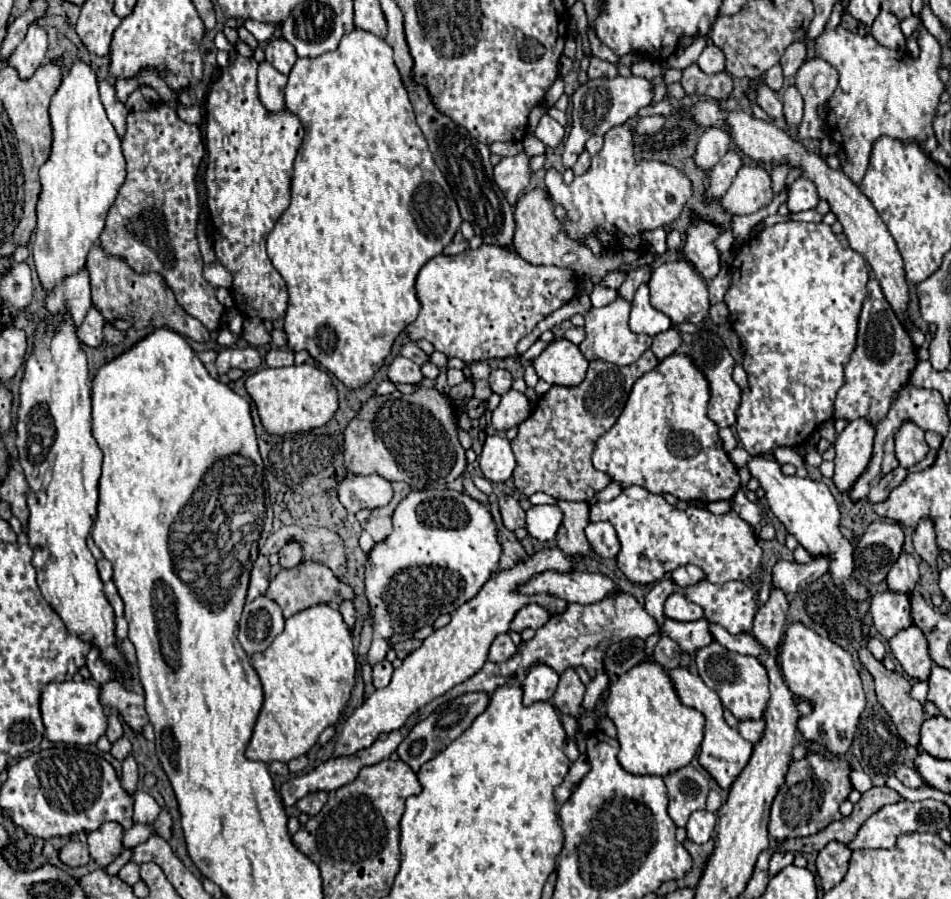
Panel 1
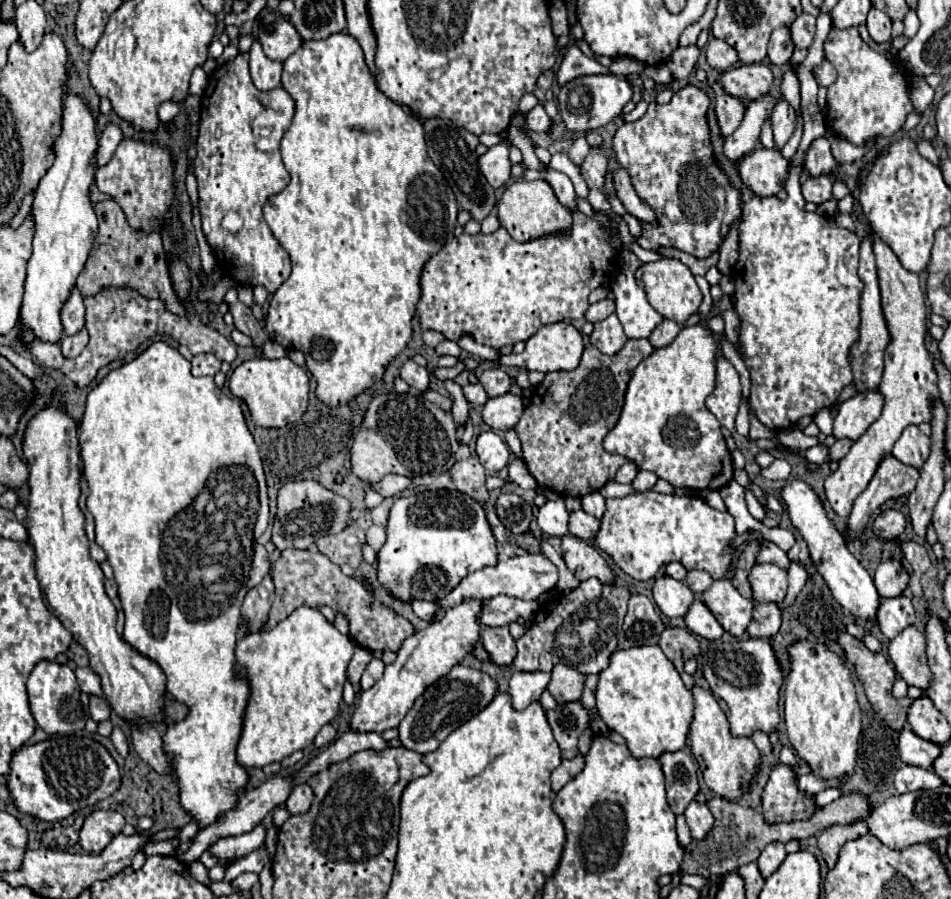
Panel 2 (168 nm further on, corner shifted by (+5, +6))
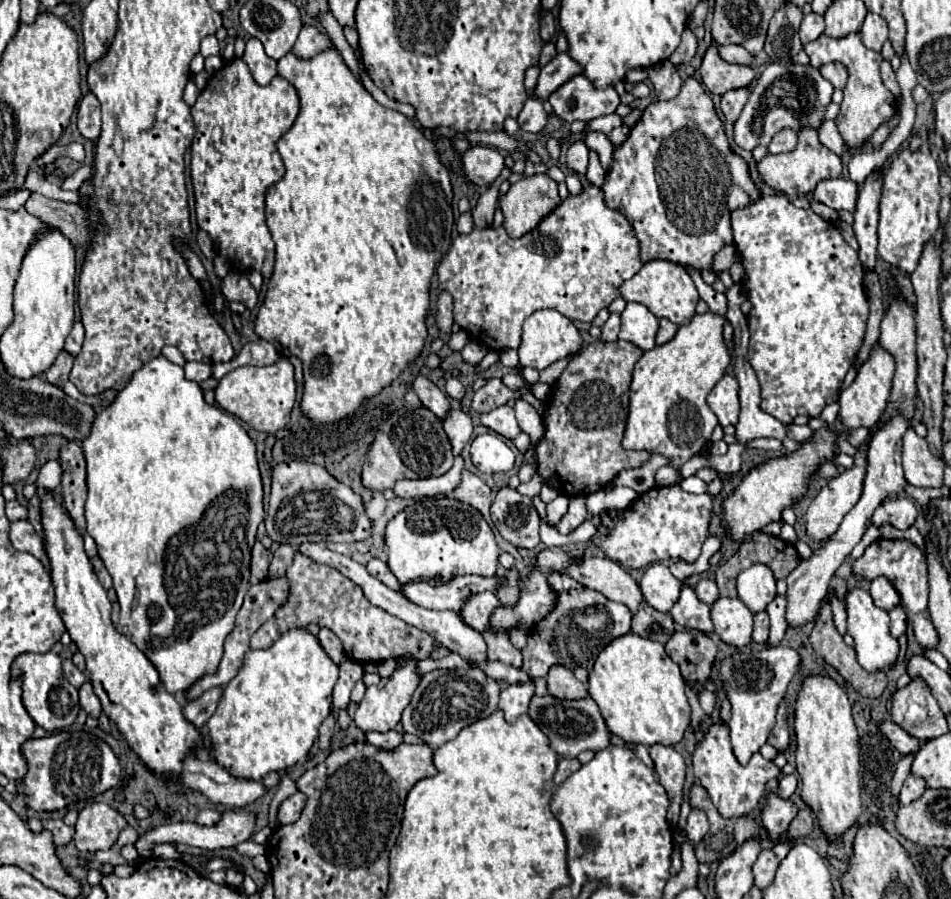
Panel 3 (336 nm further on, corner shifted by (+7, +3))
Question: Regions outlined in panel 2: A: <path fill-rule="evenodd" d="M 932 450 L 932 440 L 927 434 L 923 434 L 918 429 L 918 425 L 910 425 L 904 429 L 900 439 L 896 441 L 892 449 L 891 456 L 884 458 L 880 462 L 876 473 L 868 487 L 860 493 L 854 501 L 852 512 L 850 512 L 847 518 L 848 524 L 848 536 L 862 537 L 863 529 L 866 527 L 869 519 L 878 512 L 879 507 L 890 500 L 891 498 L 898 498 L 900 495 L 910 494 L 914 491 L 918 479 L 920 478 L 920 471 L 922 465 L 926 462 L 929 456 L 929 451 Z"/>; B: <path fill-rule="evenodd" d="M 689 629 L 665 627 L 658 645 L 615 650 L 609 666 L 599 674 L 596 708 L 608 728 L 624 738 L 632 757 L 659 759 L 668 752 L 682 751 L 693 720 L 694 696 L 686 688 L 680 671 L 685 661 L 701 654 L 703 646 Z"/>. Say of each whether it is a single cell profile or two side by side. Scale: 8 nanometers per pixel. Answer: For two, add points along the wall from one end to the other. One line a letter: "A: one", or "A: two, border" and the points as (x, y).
A: two, border (891, 455), (904, 463), (914, 465), (920, 469)
B: two, border (658, 645), (665, 657), (679, 671)

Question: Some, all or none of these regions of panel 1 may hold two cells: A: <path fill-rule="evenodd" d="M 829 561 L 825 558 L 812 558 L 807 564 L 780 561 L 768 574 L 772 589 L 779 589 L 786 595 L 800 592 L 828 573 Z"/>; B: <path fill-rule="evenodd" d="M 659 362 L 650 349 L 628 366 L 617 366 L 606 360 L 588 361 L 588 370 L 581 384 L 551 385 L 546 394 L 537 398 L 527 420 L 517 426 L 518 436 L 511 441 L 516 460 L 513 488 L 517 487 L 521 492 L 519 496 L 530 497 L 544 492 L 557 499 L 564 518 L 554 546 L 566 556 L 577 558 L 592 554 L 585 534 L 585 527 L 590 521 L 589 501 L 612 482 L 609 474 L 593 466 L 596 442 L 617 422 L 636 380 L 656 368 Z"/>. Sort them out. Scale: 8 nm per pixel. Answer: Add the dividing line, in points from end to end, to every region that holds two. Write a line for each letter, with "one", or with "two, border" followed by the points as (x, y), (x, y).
A: one
B: two, border (558, 501), (578, 500), (588, 503)

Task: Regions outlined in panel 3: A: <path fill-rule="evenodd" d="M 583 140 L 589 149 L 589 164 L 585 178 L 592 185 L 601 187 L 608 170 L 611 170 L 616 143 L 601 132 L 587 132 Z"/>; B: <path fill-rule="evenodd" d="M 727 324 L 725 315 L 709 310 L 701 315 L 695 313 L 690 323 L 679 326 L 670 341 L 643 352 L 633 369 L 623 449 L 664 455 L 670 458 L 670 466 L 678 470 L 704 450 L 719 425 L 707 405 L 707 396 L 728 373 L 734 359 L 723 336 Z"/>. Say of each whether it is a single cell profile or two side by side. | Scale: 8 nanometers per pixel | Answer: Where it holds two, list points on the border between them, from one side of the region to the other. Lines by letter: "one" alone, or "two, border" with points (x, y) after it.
A: two, border (589, 150), (591, 149), (597, 154), (600, 165), (606, 172)
B: one

